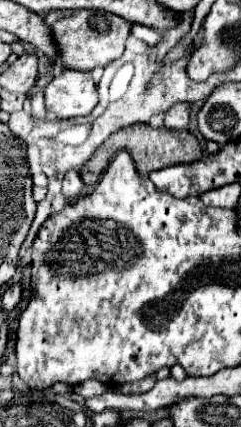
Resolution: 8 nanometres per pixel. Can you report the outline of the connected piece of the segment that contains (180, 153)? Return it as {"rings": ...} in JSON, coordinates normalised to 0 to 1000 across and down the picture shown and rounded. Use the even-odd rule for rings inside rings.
{"rings":[[[552,288],[552,293],[502,297],[436,335],[419,335],[402,344],[386,368],[328,396],[328,410],[336,410],[344,429],[353,433],[394,433],[411,424],[427,396],[444,391],[444,382],[502,349],[527,349],[544,358],[568,400],[593,405],[593,410],[618,410],[627,400],[651,400],[651,396],[676,396],[676,391],[710,391],[710,386],[743,386],[743,382],[801,382],[801,377],[834,372],[834,358],[842,358],[826,330],[784,307],[726,307],[726,302],[693,302],[693,297],[635,297],[618,288]],[[593,377],[602,377],[602,396],[593,396]]]}

